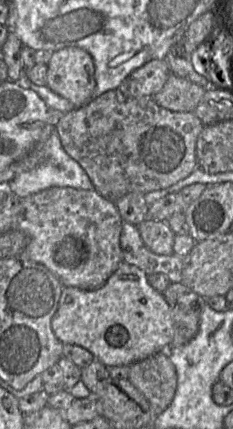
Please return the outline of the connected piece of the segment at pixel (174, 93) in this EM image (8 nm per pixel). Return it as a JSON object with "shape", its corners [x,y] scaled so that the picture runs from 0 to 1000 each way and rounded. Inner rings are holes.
{"shape":[[[730,172],[700,205],[657,221],[657,233],[742,261],[833,261],[884,210],[794,182]]]}

